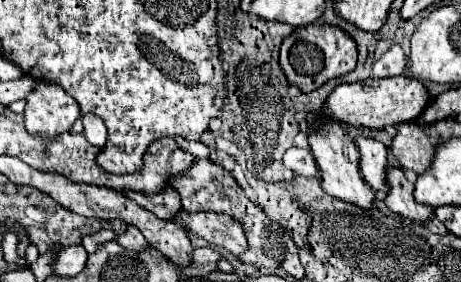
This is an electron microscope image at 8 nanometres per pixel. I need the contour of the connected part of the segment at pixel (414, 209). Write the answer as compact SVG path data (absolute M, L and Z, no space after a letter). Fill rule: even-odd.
M388 169L388 181L392 185L392 191L386 195L386 207L400 217L426 223L432 219L434 211L428 209L428 205L418 205L414 201L414 185L404 177L402 169Z

